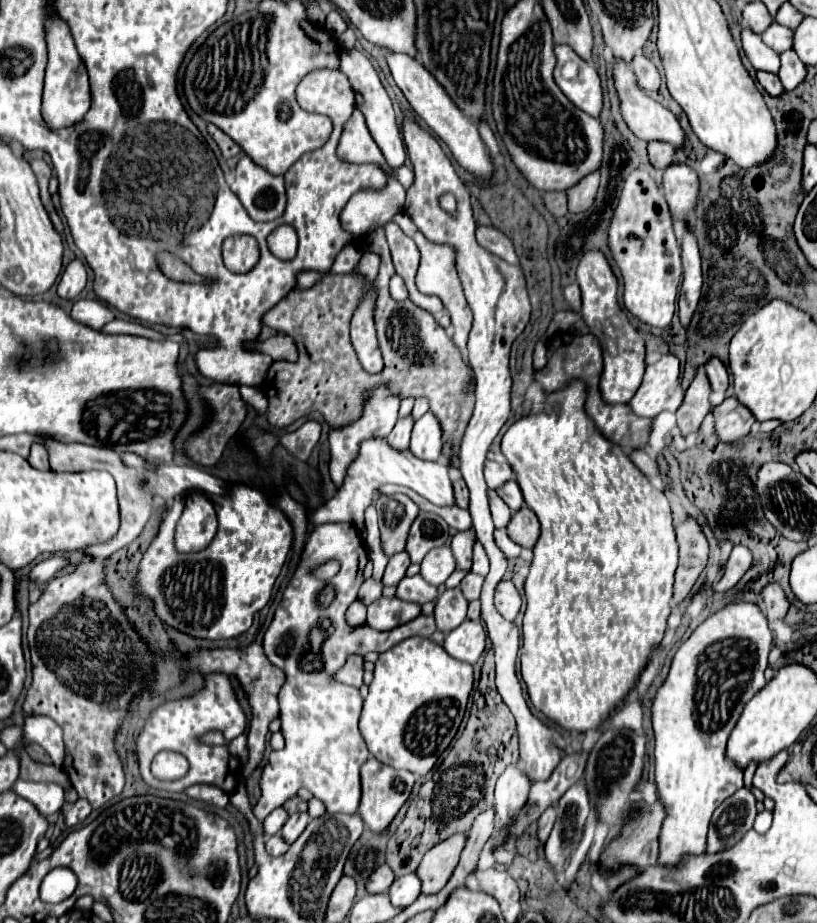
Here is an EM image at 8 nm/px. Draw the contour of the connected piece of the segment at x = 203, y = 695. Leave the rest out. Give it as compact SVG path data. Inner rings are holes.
M210 674L206 678L206 688L194 696L190 696L188 700L180 700L180 702L166 702L158 708L152 710L146 728L142 730L142 734L136 740L138 746L138 760L140 760L140 774L142 778L160 790L170 790L170 792L182 792L188 786L206 782L218 788L228 788L228 792L234 790L236 782L238 782L238 770L230 768L230 762L238 762L236 758L230 756L226 746L208 746L200 742L200 736L206 732L222 732L226 740L236 738L238 734L242 734L246 730L246 716L234 696L234 690L230 686L230 680L226 674ZM160 750L174 750L180 752L188 758L190 762L190 772L174 782L162 782L156 780L150 774L150 762L152 758L160 752Z

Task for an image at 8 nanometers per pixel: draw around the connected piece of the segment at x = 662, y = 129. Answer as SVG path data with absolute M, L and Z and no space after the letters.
M616 60L614 62L614 84L616 84L616 90L618 90L618 96L620 96L620 108L622 108L622 116L628 124L628 128L638 136L642 138L644 142L668 142L672 144L674 148L684 148L684 130L678 122L678 118L668 110L664 108L662 104L658 104L656 100L652 100L650 96L646 96L638 86L636 86L636 76L634 72L622 62L622 60Z

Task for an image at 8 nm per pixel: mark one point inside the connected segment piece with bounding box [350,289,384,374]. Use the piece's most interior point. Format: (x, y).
(363, 334)

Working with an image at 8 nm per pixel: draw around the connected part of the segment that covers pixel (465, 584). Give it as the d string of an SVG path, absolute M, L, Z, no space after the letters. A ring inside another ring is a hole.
M468 572L466 578L460 582L464 596L466 596L468 600L478 600L478 598L480 598L480 590L482 590L482 582L484 582L482 576L478 576L478 574L474 574L474 572Z

